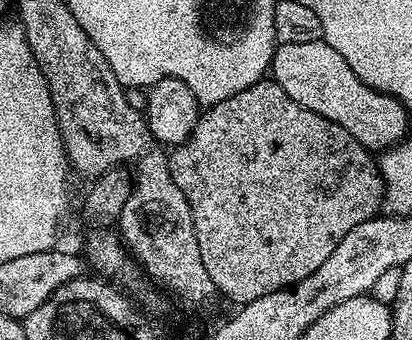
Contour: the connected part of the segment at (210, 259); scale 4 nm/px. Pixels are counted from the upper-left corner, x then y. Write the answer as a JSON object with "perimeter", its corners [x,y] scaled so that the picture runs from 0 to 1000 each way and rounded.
{"perimeter":[[[658,232],[617,244],[597,256],[597,268],[578,268],[558,279],[558,291],[539,291],[539,303],[502,312],[476,353],[466,394],[439,426],[415,441],[408,488],[422,538],[432,538],[432,562],[451,574],[461,632],[471,644],[471,679],[481,691],[481,738],[490,750],[500,809],[510,809],[515,824],[517,853],[563,885],[575,885],[573,897],[583,903],[641,868],[655,868],[658,859],[704,847],[726,824],[760,806],[801,759],[820,715],[828,715],[859,668],[888,656],[925,624],[932,585],[932,529],[922,521],[922,488],[896,438],[869,421],[869,409],[859,409],[859,397],[850,397],[840,374],[820,374],[820,362],[733,315],[733,303],[714,303],[714,291],[704,291],[704,279],[694,279],[694,268],[684,268],[684,256],[675,256],[675,244]]]}

